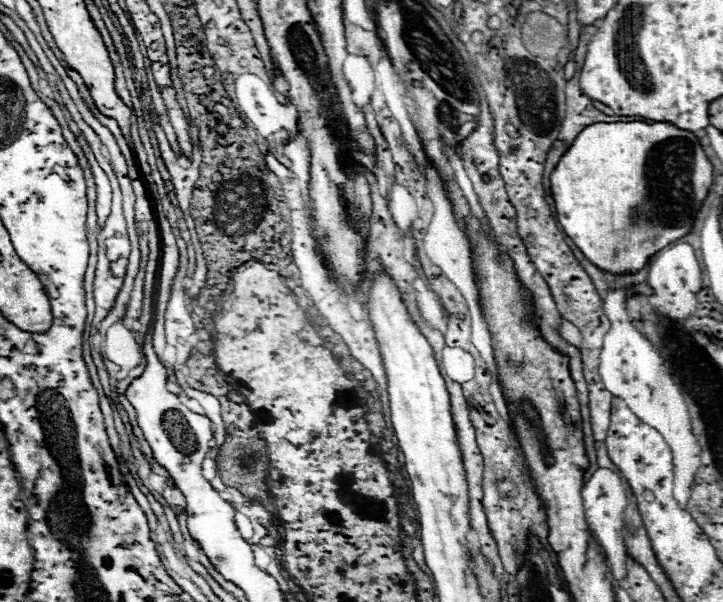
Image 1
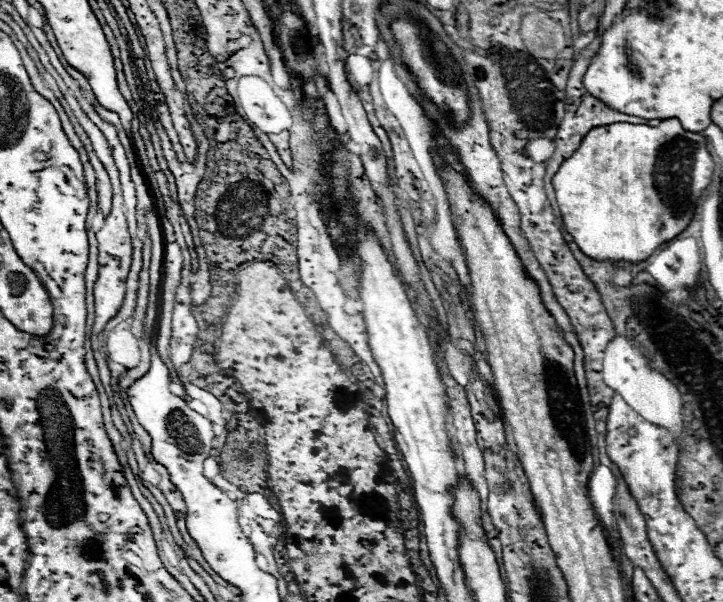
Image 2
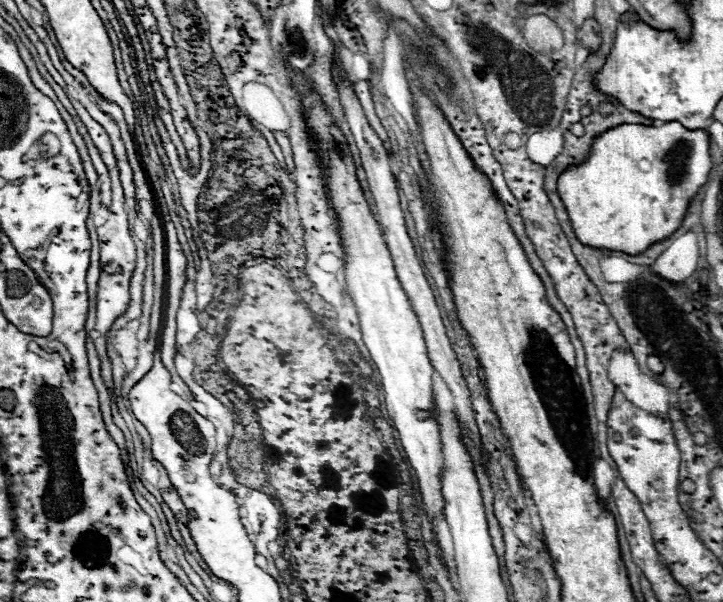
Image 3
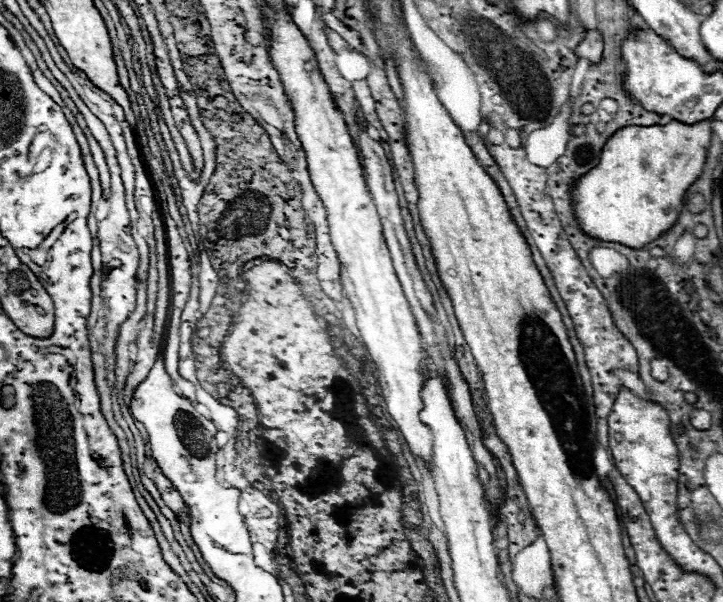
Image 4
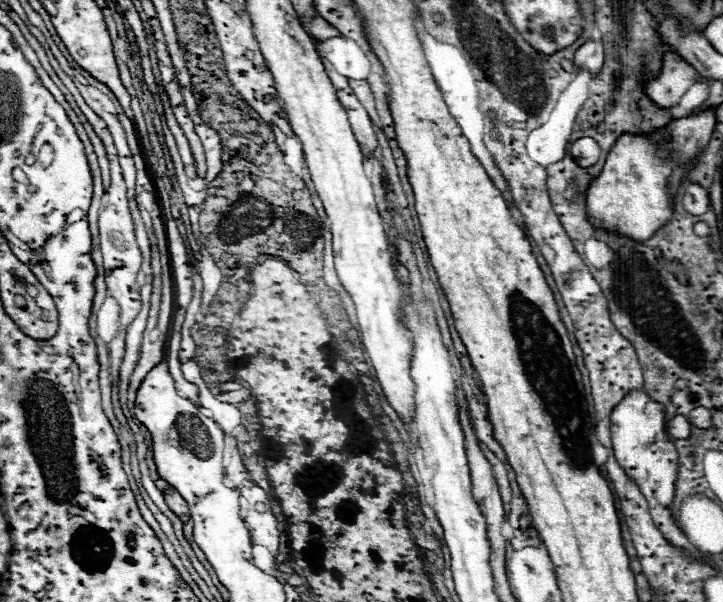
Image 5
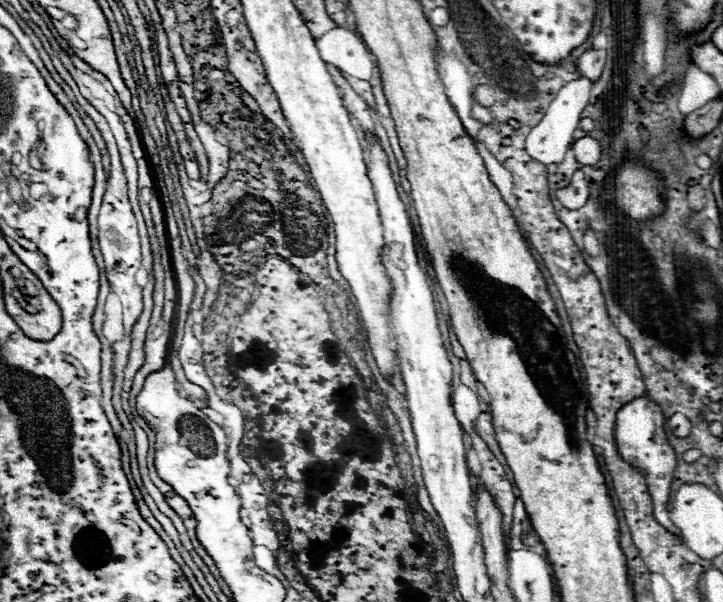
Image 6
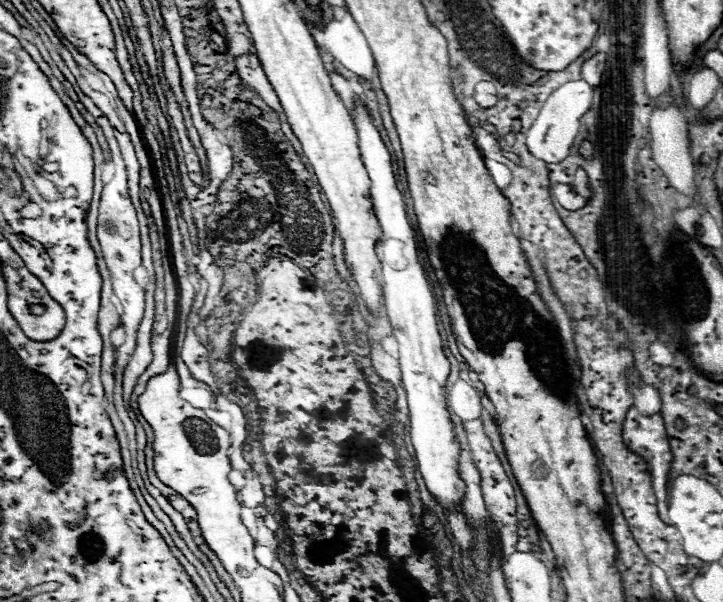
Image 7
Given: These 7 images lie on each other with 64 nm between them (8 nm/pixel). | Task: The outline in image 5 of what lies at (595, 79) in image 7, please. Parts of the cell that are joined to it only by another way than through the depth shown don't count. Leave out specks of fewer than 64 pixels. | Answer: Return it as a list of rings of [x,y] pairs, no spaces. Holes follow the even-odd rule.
[[[586,42],[584,46],[580,46],[576,50],[574,64],[578,68],[586,68],[594,76],[594,74],[600,72],[600,68],[604,64],[604,58],[606,58],[606,52],[604,52],[602,44],[598,44],[598,42]]]

